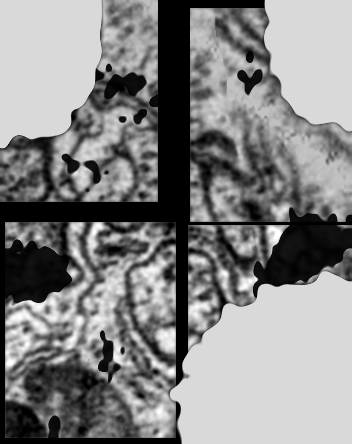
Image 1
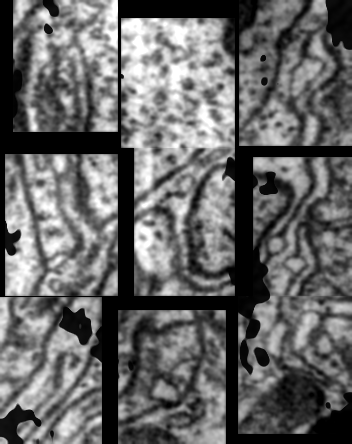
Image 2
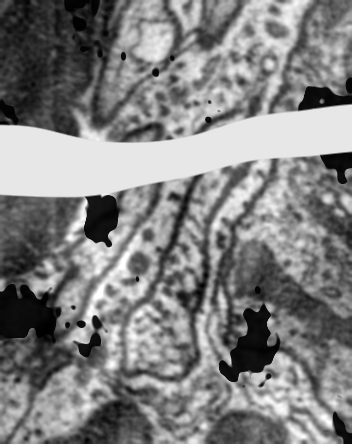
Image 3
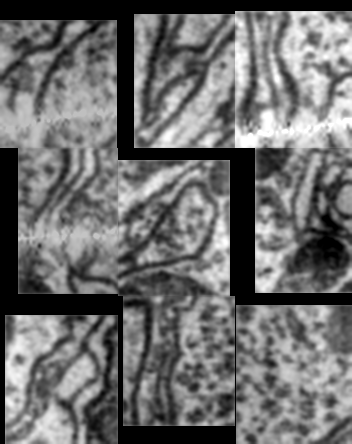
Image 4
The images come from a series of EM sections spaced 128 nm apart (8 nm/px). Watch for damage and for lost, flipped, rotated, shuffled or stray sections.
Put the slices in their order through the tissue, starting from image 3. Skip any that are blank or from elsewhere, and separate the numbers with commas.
3, 1, 2, 4

